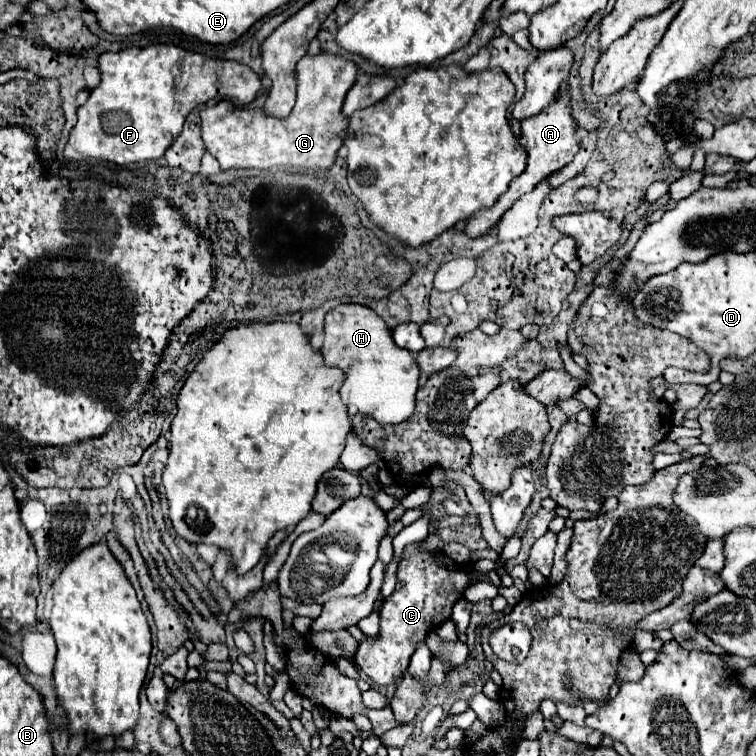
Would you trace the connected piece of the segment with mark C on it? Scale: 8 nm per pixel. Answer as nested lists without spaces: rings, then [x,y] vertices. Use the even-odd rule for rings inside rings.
[[[417,543],[407,545],[403,551],[395,593],[385,599],[379,611],[381,631],[373,641],[361,641],[355,653],[355,663],[377,685],[397,685],[397,681],[401,681],[417,643],[421,643],[431,629],[437,629],[441,621],[451,617],[455,601],[461,597],[463,589],[471,585],[471,567],[459,565],[441,553],[443,551],[419,551]]]

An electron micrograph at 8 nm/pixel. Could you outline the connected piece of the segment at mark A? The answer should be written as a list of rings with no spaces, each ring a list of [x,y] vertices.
[[[563,85],[563,87],[559,89],[557,101],[555,101],[553,105],[549,105],[549,107],[547,107],[545,111],[541,111],[539,115],[535,115],[535,117],[531,117],[531,119],[525,119],[525,121],[521,123],[521,145],[523,145],[523,149],[527,151],[527,169],[523,171],[521,177],[517,177],[517,179],[509,185],[509,191],[503,193],[503,195],[497,199],[497,203],[495,203],[493,207],[477,211],[477,213],[467,221],[467,225],[465,225],[465,235],[471,237],[471,239],[477,239],[477,237],[489,233],[489,231],[499,223],[499,219],[503,217],[503,213],[509,211],[521,195],[533,191],[533,189],[537,187],[537,183],[541,183],[541,181],[547,179],[551,173],[555,173],[555,171],[559,171],[561,167],[565,167],[567,163],[571,163],[573,157],[575,157],[577,151],[579,151],[579,143],[575,141],[573,131],[575,131],[575,121],[573,121],[573,117],[571,117],[571,105],[569,105],[569,95],[567,95],[567,85]]]

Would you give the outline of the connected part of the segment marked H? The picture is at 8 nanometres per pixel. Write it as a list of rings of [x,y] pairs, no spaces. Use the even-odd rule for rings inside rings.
[[[337,305],[325,317],[325,339],[321,347],[329,367],[345,373],[339,395],[351,413],[373,417],[381,425],[399,425],[415,409],[415,393],[419,389],[419,367],[411,351],[393,343],[391,331],[381,317],[365,305]]]

